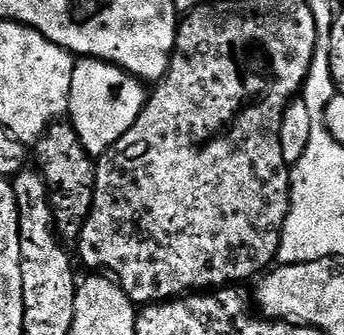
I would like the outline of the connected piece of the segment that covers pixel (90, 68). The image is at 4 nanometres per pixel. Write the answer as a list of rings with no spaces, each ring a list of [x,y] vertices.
[[[87,57],[74,64],[67,117],[89,156],[96,159],[103,156],[134,125],[146,100],[146,86],[127,70]]]

